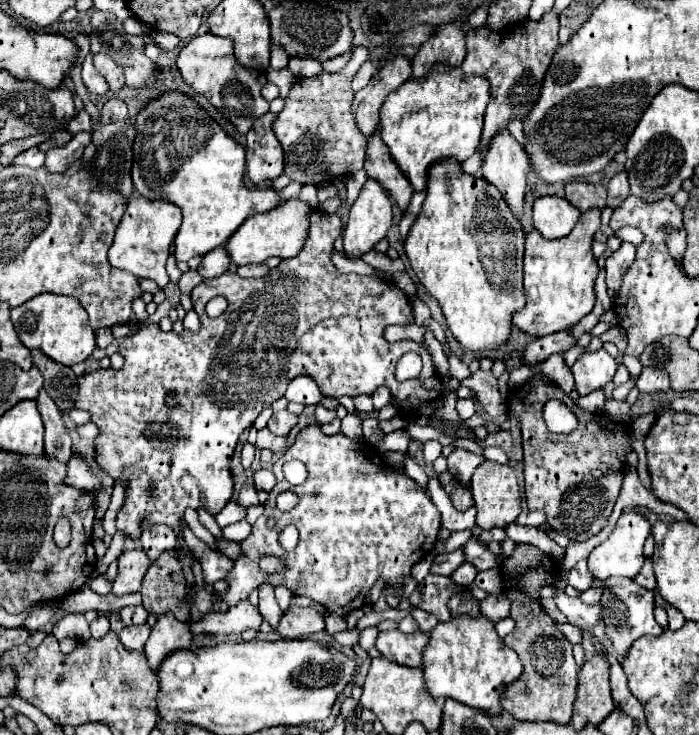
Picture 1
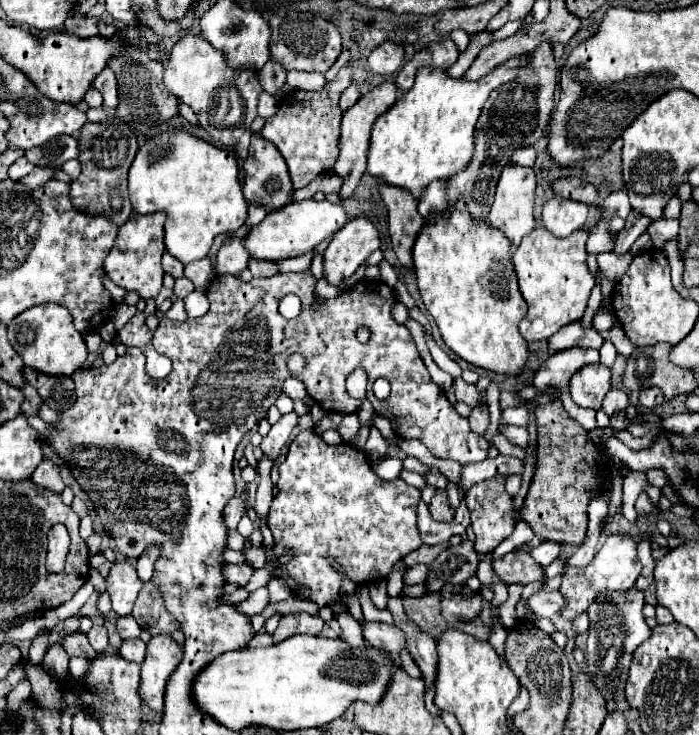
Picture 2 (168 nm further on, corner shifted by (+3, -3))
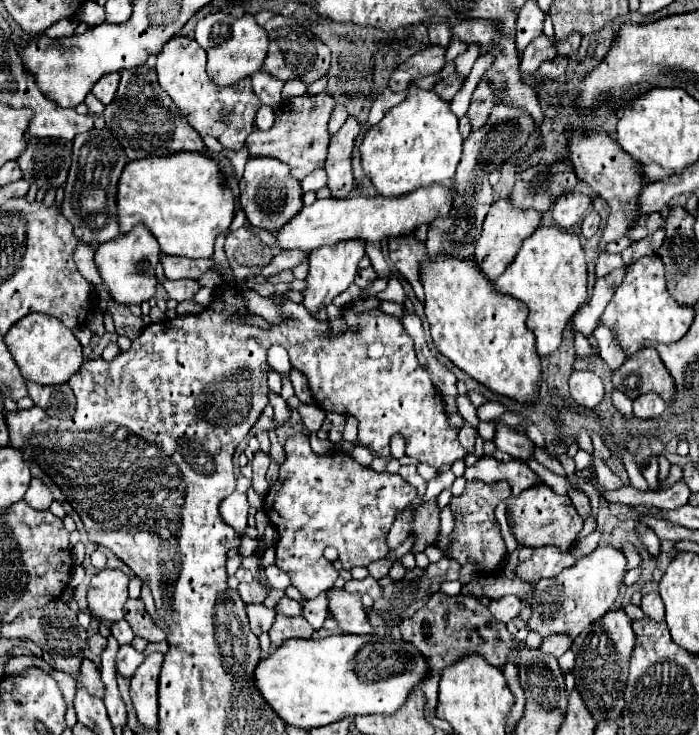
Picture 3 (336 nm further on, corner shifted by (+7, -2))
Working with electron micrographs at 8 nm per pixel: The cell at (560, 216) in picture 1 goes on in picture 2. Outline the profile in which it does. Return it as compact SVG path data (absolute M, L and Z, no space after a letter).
M555 196L543 206L543 226L555 236L565 238L571 232L583 228L587 220L587 210L587 204Z

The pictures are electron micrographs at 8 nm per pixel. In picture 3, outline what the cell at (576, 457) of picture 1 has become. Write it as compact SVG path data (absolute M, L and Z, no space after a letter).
M539 483L517 497L509 499L507 517L511 521L511 531L519 545L527 547L545 547L553 545L561 551L569 551L577 533L583 529L583 519L575 511L567 495L557 495L549 485Z

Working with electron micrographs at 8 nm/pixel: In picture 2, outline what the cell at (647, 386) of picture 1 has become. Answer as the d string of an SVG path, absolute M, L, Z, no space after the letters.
M645 388L639 392L639 406L643 406L643 408L653 410L653 408L661 406L663 402L665 402L665 398L661 396L659 388Z

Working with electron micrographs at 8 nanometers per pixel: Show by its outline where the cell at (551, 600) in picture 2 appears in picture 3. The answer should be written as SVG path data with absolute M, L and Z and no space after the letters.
M505 595L489 603L491 615L501 623L507 623L509 619L517 617L521 613L521 607L523 607L523 601L517 595Z

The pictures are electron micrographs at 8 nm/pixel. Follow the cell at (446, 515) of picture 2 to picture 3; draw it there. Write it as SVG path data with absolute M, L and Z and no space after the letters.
M427 501L423 503L417 513L415 513L415 523L413 523L413 531L423 539L423 543L415 543L413 553L425 551L429 545L435 545L437 535L439 535L439 505L435 501Z

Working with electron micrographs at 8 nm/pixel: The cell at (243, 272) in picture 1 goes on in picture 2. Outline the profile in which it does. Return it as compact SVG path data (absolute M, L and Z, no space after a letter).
M251 260L249 262L249 270L253 272L253 276L265 278L265 276L275 276L279 272L277 264L271 260Z

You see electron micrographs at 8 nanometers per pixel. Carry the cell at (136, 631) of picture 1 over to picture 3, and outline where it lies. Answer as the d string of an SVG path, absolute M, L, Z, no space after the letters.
M121 645L117 651L117 671L125 677L133 677L135 669L143 663L145 655L135 651L133 645Z

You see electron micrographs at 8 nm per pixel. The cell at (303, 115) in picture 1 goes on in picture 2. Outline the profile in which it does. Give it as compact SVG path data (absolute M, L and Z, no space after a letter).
M345 66L337 74L333 82L327 82L321 92L303 92L295 90L281 98L279 110L273 118L265 120L261 128L261 136L277 146L283 154L289 174L295 188L307 186L315 176L329 172L337 160L337 144L339 144L339 124L341 124L341 110L337 106L339 96L351 84L351 68Z

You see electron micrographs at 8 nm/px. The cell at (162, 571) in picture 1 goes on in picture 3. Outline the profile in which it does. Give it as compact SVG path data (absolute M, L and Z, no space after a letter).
M129 599L125 603L125 621L131 625L131 629L137 637L143 637L147 641L163 641L165 639L165 633L149 617L141 599Z

